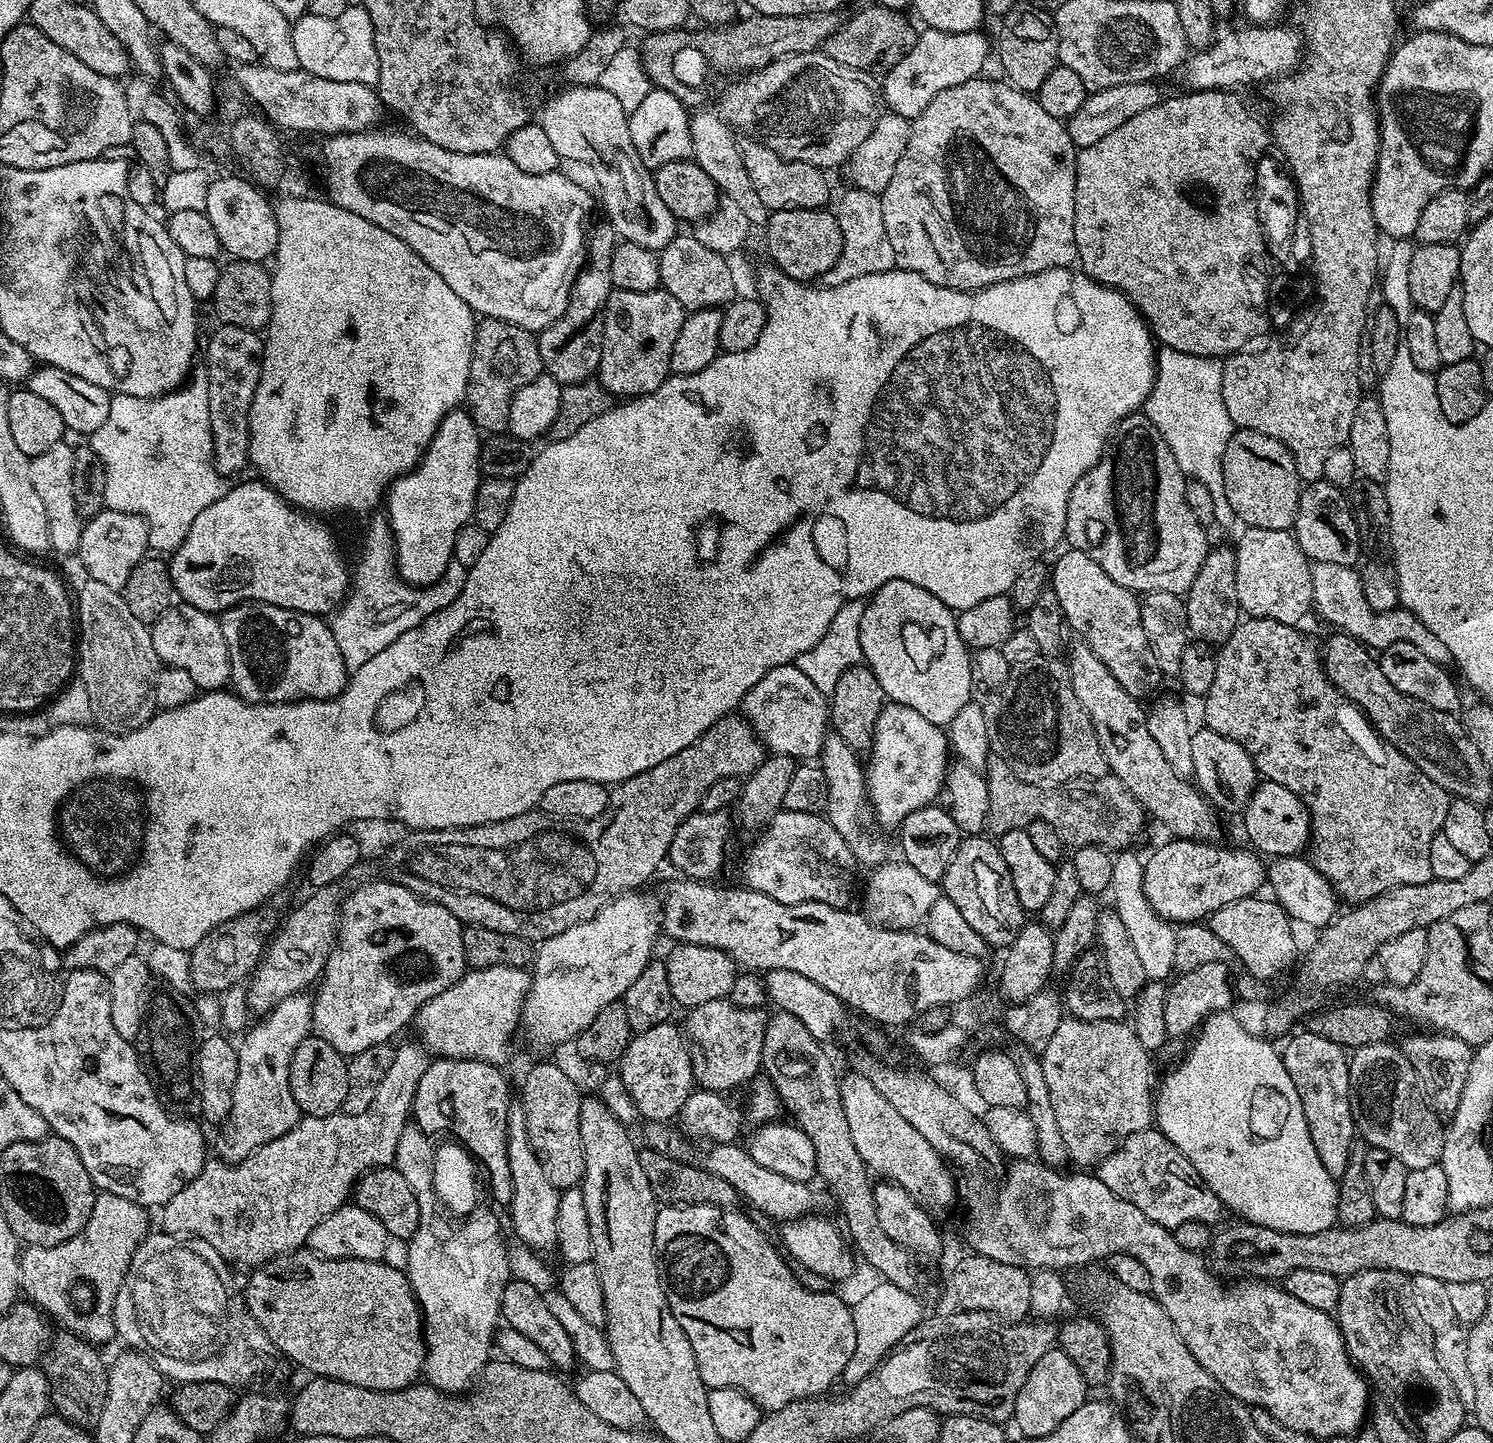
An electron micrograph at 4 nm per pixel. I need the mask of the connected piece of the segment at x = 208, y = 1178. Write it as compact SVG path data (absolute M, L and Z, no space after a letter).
M419 1043L399 1045L390 1070L386 1070L386 1078L382 1078L382 1086L378 1086L378 1094L374 1094L374 1102L370 1102L362 1114L305 1115L289 1132L282 1134L282 1138L266 1142L266 1146L242 1162L228 1164L219 1158L209 1159L203 1170L159 1209L164 1219L163 1231L180 1238L210 1242L224 1260L233 1265L245 1264L248 1270L259 1268L275 1256L301 1251L307 1245L314 1226L318 1226L326 1214L334 1214L334 1210L349 1203L357 1180L368 1169L382 1168L395 1161L398 1138L407 1127L416 1087L418 1082L422 1082L422 1074L426 1074L429 1063L429 1053Z

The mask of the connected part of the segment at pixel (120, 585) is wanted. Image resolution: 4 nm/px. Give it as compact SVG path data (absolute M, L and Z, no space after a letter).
M104 508L96 516L87 517L80 539L78 559L88 571L87 579L122 590L126 586L126 578L130 578L130 570L138 566L148 551L148 524L142 517Z

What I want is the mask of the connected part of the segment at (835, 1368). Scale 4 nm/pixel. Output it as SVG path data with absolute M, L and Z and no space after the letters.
M670 1204L661 1207L656 1213L654 1222L654 1246L656 1247L656 1258L660 1262L664 1286L668 1290L670 1310L674 1314L674 1318L678 1318L678 1326L682 1326L682 1330L686 1330L686 1338L690 1338L690 1346L694 1346L698 1374L702 1374L704 1385L709 1389L737 1388L742 1390L760 1409L769 1413L782 1406L790 1406L790 1402L823 1396L831 1389L828 1387L835 1380L839 1381L843 1377L846 1362L850 1362L850 1354L854 1354L856 1345L854 1318L851 1307L847 1303L844 1305L842 1297L835 1296L831 1290L815 1292L806 1287L803 1279L792 1273L793 1265L785 1259L781 1249L775 1243L772 1245L768 1241L767 1234L750 1217L743 1216L742 1213L736 1211L732 1208L720 1208L709 1204Z

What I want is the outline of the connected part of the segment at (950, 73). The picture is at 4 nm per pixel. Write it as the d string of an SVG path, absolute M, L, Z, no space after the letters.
M925 27L916 37L916 44L897 64L891 65L884 76L882 100L899 116L914 118L934 102L942 90L950 86L962 86L962 82L975 80L981 75L988 60L988 40L983 31L943 32L937 28Z

